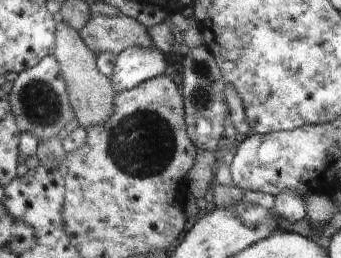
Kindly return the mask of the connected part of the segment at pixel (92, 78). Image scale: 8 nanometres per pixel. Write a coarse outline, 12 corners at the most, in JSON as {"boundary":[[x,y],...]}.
{"boundary":[[57,24],[60,61],[80,126],[105,124],[116,93],[80,31]]}

